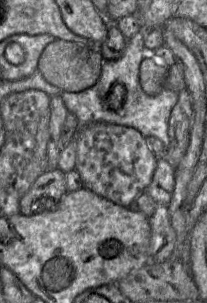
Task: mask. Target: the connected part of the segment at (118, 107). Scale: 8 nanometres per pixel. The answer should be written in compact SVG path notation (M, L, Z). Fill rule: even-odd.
M142 27L135 36L127 40L120 58L103 59L100 77L91 88L78 93L61 92L60 96L68 111L77 118L79 128L98 122L125 126L137 130L143 137L159 139L167 149L170 144L169 119L177 103L178 94L170 89L163 89L155 96L148 96L140 86L140 64L150 55L144 47L144 39L148 31L150 30Z

